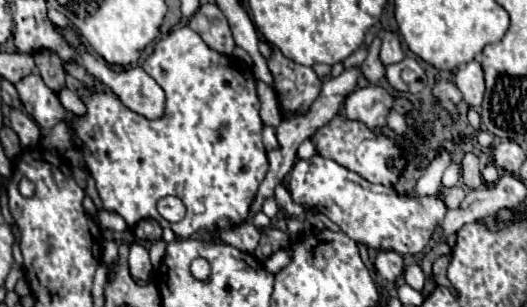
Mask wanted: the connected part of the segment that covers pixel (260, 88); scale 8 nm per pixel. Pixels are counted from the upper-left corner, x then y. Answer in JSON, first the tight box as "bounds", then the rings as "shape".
{"bounds":[256,81,282,128],"shape":[[[256,81],[256,90],[261,105],[260,116],[263,123],[276,128],[276,125],[282,121],[278,97],[276,97],[276,95],[272,93],[272,89],[262,81]]]}

